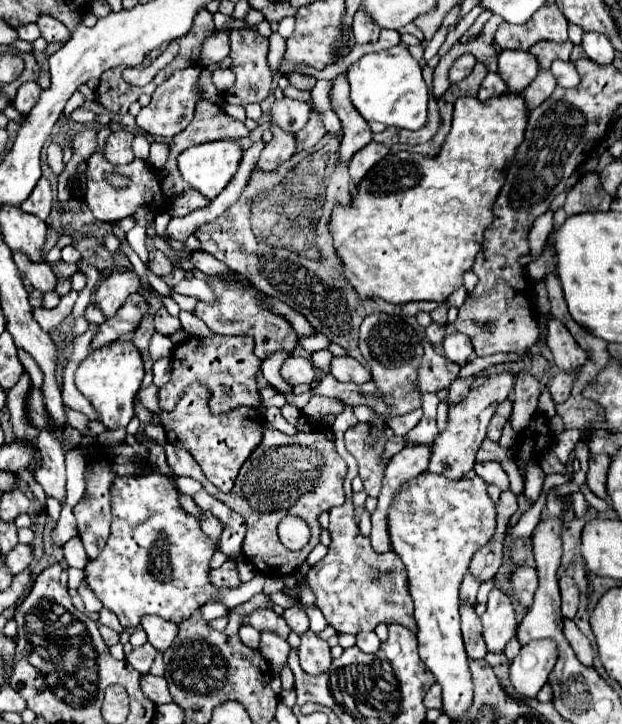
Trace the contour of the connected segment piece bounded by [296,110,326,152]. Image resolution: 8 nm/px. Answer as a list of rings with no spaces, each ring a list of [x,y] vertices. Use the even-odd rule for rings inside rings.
[[[312,110],[308,124],[296,134],[296,140],[298,140],[298,148],[296,148],[296,152],[302,152],[302,150],[312,148],[324,134],[326,134],[326,130],[324,130],[324,122],[320,122],[320,114],[316,114],[316,112]]]

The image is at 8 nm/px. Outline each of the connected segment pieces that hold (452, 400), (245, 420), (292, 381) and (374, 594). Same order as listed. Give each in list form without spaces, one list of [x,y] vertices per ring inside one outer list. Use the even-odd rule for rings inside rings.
[[[468,376],[468,378],[456,378],[450,386],[450,398],[448,398],[448,404],[456,404],[460,402],[468,390],[470,390],[470,384],[474,382],[474,376]]]
[[[150,384],[148,388],[142,388],[136,396],[136,400],[152,414],[156,414],[166,430],[166,440],[176,446],[188,450],[194,460],[200,464],[206,478],[222,492],[230,492],[234,486],[234,480],[240,472],[240,466],[250,458],[252,450],[256,450],[256,444],[260,444],[264,418],[256,408],[236,408],[230,414],[224,416],[212,416],[208,412],[208,388],[202,384],[192,384],[186,388],[184,396],[178,400],[176,408],[172,412],[160,410],[158,404],[158,388]]]
[[[290,356],[282,368],[280,368],[280,374],[282,378],[290,384],[290,386],[296,386],[296,384],[310,384],[314,380],[314,366],[308,358],[302,358],[302,356]]]
[[[346,406],[344,412],[336,418],[332,424],[332,430],[336,434],[336,450],[338,454],[346,460],[348,464],[348,476],[344,480],[344,490],[346,490],[346,502],[340,508],[330,510],[330,548],[328,554],[310,568],[308,572],[308,584],[316,596],[316,606],[322,610],[324,618],[328,624],[340,632],[340,634],[352,634],[356,636],[358,632],[370,632],[376,628],[376,624],[384,622],[398,622],[416,632],[416,622],[412,616],[412,598],[408,592],[408,582],[406,582],[406,568],[396,552],[388,554],[378,554],[372,550],[370,540],[364,538],[358,530],[358,524],[354,522],[354,506],[352,506],[352,486],[350,482],[358,476],[358,464],[352,454],[344,448],[344,430],[354,426],[358,418],[354,416],[352,406]],[[376,566],[380,570],[380,580],[372,580],[368,574],[368,568]]]

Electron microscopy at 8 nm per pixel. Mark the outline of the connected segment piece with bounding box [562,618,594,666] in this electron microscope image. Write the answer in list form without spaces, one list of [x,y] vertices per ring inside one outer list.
[[[564,618],[564,620],[562,620],[562,626],[564,626],[562,632],[564,632],[566,640],[570,642],[570,646],[574,648],[578,660],[580,660],[584,666],[592,666],[592,658],[594,658],[594,654],[592,654],[592,648],[590,648],[588,638],[578,630],[578,626],[574,624],[574,620]]]

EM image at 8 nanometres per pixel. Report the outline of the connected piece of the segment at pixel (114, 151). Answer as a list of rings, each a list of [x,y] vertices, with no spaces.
[[[124,130],[112,132],[108,142],[106,142],[106,146],[104,146],[104,158],[108,162],[112,162],[112,166],[120,166],[120,164],[132,162],[134,160],[132,148],[130,148],[132,138],[134,138],[134,134],[124,132]]]

